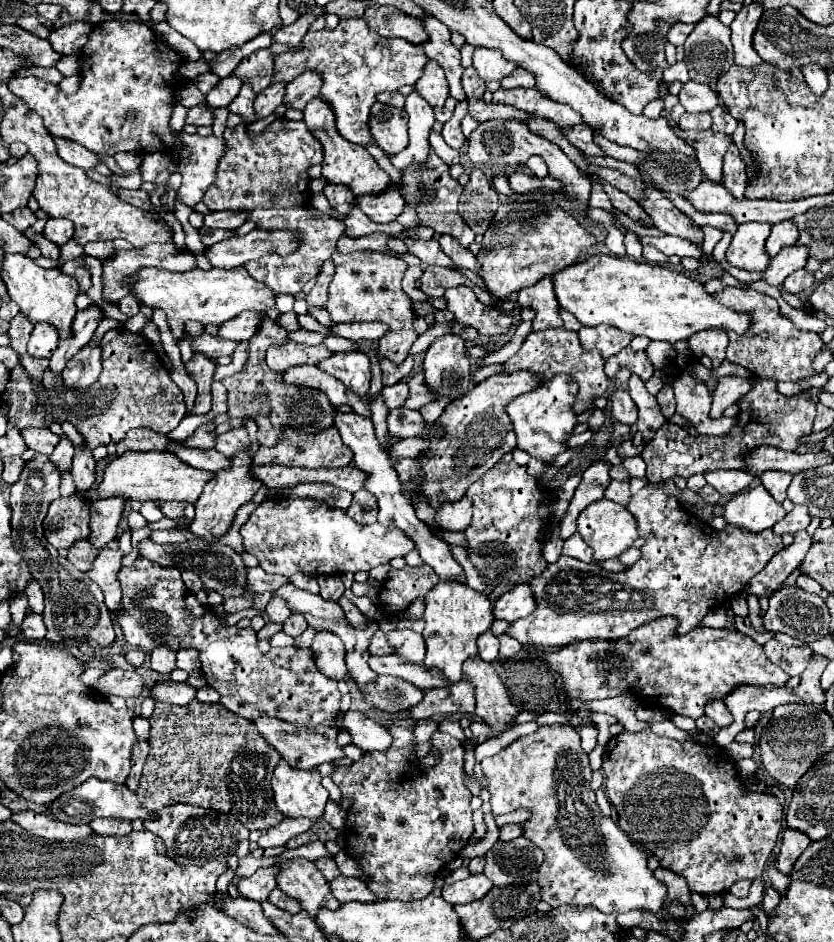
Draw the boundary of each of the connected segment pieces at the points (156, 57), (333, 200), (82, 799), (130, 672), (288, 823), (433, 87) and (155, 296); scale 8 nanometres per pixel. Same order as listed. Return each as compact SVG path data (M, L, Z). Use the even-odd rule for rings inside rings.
M104 21L92 27L80 51L80 65L82 83L74 95L64 95L55 84L38 77L13 77L10 91L22 97L28 107L44 119L44 127L50 135L76 141L94 153L172 151L178 157L176 167L182 175L176 201L188 207L202 201L202 195L214 183L214 171L224 153L224 141L214 135L202 137L170 129L178 87L176 73L182 65L182 55L162 43L148 25Z
M328 183L328 185L324 187L324 195L328 197L330 205L334 205L334 207L338 209L338 213L342 213L342 215L348 215L348 211L354 207L352 191L350 191L346 185Z
M88 779L82 785L74 787L72 791L62 793L56 801L52 801L48 805L48 815L56 821L62 823L74 823L74 825L82 825L82 823L90 823L96 817L106 817L106 819L152 819L156 817L156 813L148 813L146 809L140 807L136 793L132 793L126 785L118 785L118 783L110 783L110 781L100 781L100 779Z
M106 669L98 679L96 687L102 695L120 695L120 697L138 697L146 687L144 679L134 669Z
M284 817L278 825L266 829L266 833L260 835L258 845L262 849L278 847L278 845L284 845L288 839L292 839L294 835L300 835L300 833L312 829L312 827L314 827L314 821L308 821L308 819L288 819L288 817Z
M428 61L422 77L416 81L416 89L432 107L444 105L448 97L448 81L444 69L436 65L436 61Z
M244 267L240 269L190 269L182 273L174 271L162 271L162 269L140 269L136 273L132 283L126 283L132 297L136 297L140 303L148 305L152 311L160 309L168 317L168 325L176 341L180 340L184 331L184 325L188 321L198 321L202 325L214 323L220 325L242 311L254 309L254 311L266 311L268 307L274 307L274 291L270 291L264 283L252 279Z

